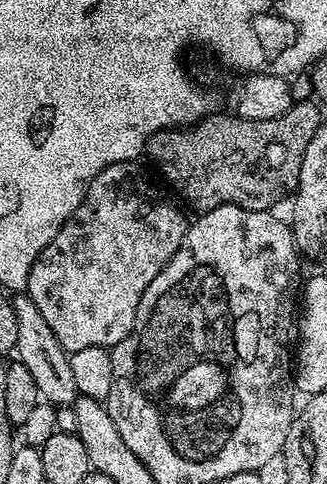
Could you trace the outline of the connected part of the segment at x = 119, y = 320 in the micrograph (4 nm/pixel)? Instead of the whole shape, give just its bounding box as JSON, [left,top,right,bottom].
[27,161,187,353]

